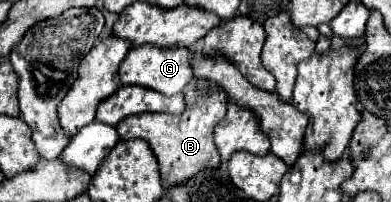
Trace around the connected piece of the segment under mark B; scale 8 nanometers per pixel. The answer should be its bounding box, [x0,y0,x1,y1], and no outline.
[117,78,227,186]

